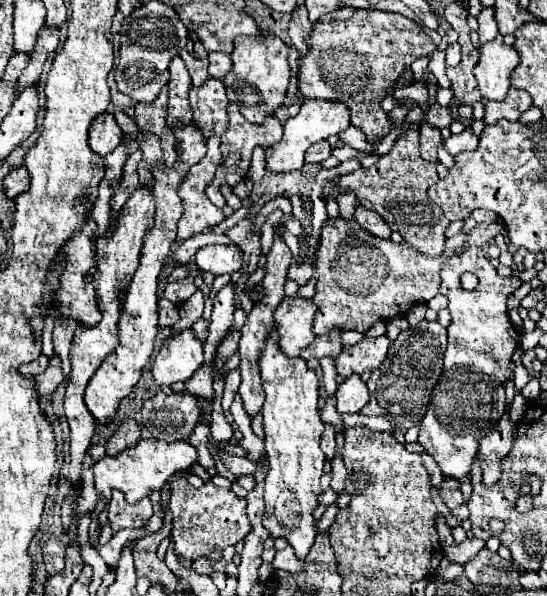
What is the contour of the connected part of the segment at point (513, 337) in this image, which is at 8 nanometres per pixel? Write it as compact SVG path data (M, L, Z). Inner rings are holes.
M470 247L462 255L446 259L440 277L440 293L448 297L448 309L452 315L442 365L446 371L432 391L430 407L420 423L418 443L436 459L446 477L462 479L470 473L480 439L494 431L506 409L504 389L514 377L512 353L520 347L520 333L508 319L508 297L522 285L522 281L516 275L500 277L480 247ZM464 271L478 277L474 291L464 291L460 287L460 275ZM492 357L500 357L500 363Z

